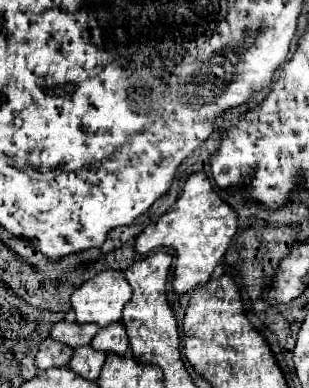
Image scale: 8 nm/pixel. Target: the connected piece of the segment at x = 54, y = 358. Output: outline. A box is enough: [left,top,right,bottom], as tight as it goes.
[36,338,72,370]

